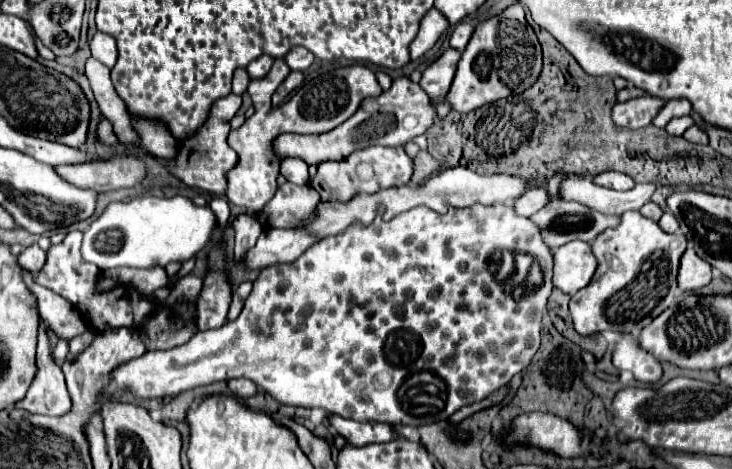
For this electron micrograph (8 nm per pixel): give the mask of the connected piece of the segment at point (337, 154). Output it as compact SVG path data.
M400 76L392 82L392 88L388 92L380 94L380 98L366 98L358 112L338 128L326 134L280 134L272 142L272 150L278 158L296 156L302 158L308 166L318 166L326 160L342 160L348 154L372 144L404 146L412 138L424 134L434 124L434 120L436 110L430 106L430 96L426 96L420 84L412 82L408 76Z

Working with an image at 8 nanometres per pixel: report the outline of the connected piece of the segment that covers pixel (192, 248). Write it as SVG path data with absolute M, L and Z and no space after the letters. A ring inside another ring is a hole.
M140 196L128 202L112 202L84 232L82 258L106 268L164 268L168 262L180 262L194 258L200 250L210 246L218 228L218 220L208 206L196 206L190 198L172 196Z

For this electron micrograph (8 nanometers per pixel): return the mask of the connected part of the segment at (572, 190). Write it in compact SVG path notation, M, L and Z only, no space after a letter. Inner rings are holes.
M564 174L558 184L556 198L566 202L578 202L590 210L606 212L620 216L628 210L640 210L652 196L658 186L652 184L636 184L628 192L616 192L602 184L596 184L588 174Z

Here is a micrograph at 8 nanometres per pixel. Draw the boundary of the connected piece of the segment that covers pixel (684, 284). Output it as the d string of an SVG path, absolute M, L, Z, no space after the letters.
M686 248L680 260L678 286L680 290L700 290L710 282L710 264L702 260L692 248Z

